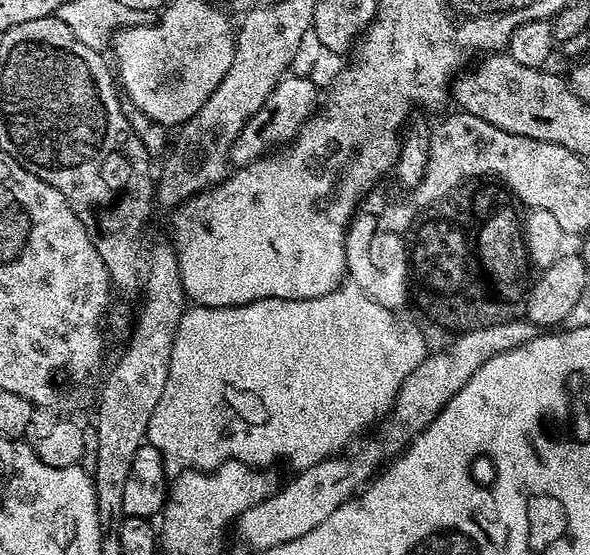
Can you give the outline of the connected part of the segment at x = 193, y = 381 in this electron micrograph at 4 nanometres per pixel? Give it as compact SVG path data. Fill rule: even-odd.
M351 282L341 284L330 294L309 300L283 300L271 296L265 300L255 300L229 308L189 307L180 319L176 331L170 372L166 378L165 390L149 420L147 443L153 444L162 454L164 468L172 478L189 470L211 470L227 460L237 460L256 470L267 469L272 466L268 464L274 463L275 460L288 460L292 470L299 470L343 453L353 441L367 433L364 431L376 419L379 421L391 409L402 382L406 382L409 374L429 355L430 347L428 348L427 342L424 341L419 326L411 324L408 320L399 320L396 316L399 315L393 309L374 302L374 298L370 298L357 284Z

